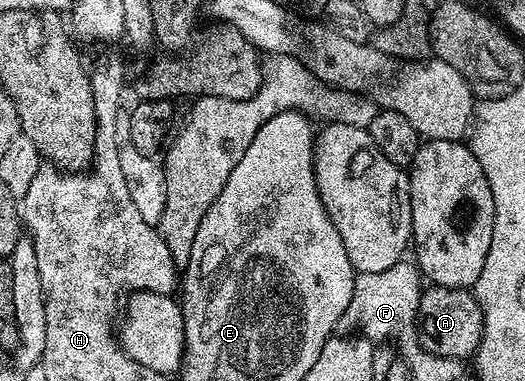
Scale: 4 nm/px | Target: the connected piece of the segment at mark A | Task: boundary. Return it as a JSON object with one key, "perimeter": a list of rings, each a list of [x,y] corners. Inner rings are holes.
{"perimeter":[[[430,285],[425,288],[418,306],[418,342],[428,353],[445,359],[466,361],[478,350],[484,333],[484,313],[473,290],[465,287],[440,287]]]}

